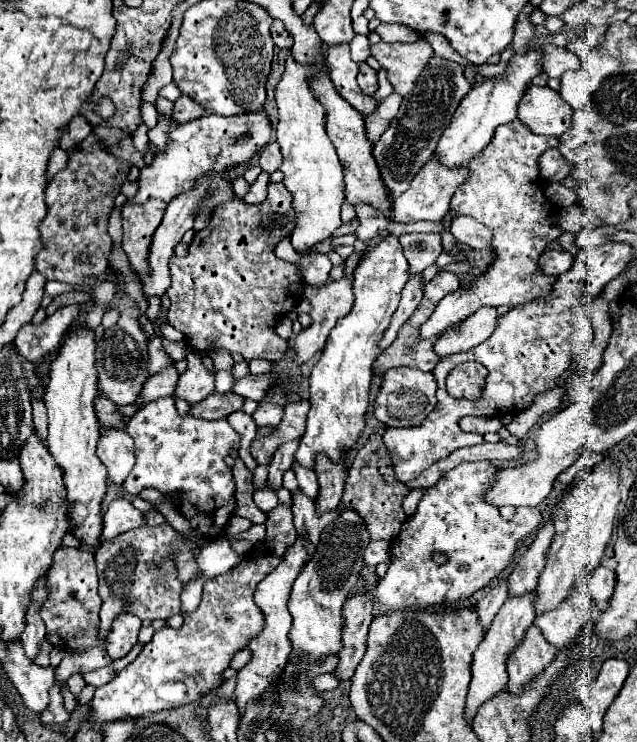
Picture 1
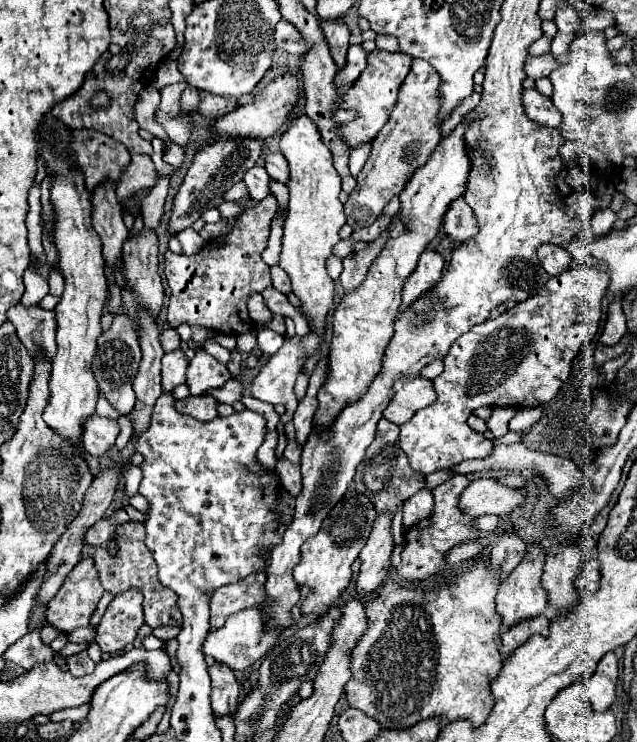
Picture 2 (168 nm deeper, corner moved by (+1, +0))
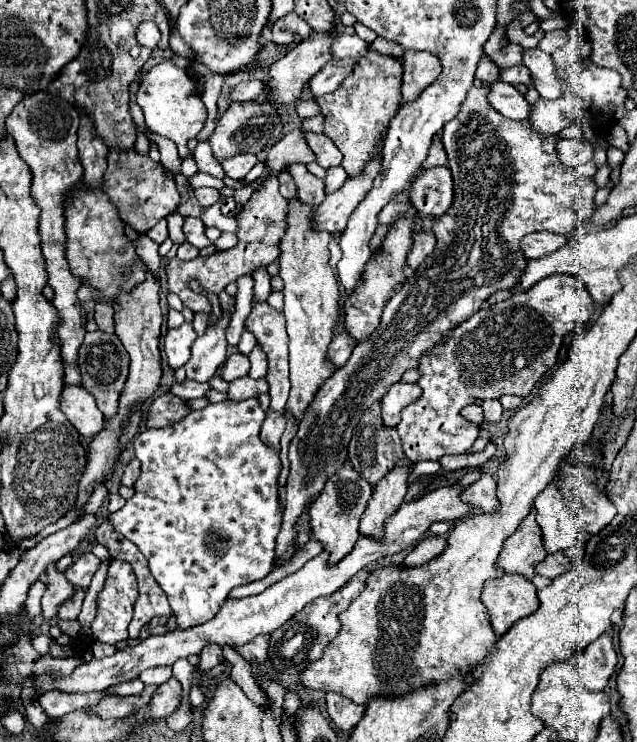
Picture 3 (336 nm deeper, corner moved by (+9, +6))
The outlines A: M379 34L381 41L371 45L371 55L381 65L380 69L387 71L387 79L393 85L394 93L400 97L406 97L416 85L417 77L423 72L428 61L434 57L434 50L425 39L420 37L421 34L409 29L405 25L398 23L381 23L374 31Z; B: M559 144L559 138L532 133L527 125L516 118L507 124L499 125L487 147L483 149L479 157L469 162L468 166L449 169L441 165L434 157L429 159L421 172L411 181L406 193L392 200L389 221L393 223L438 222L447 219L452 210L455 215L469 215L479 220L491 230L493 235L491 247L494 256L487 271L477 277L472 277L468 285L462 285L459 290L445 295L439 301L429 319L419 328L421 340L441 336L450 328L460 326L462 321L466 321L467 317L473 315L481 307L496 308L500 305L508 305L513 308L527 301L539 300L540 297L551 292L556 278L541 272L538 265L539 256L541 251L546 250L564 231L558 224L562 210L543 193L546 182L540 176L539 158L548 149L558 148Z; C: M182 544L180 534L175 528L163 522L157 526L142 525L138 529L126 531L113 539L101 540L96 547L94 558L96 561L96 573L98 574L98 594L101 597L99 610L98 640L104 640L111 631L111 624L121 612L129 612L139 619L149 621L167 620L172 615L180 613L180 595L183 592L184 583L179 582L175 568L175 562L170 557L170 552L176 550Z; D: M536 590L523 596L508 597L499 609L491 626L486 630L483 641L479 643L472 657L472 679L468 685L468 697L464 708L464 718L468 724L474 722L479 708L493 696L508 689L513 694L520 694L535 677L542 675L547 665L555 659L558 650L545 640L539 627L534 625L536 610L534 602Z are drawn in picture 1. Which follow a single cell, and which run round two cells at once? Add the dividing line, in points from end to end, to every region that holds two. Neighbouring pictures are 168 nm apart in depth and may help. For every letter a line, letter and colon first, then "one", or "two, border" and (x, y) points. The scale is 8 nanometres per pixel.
A: two, border (420, 37), (413, 42), (381, 41)
B: two, border (468, 166), (466, 178), (450, 198), (450, 209)
C: one
D: two, border (533, 625), (524, 632), (522, 639), (506, 659), (506, 687)

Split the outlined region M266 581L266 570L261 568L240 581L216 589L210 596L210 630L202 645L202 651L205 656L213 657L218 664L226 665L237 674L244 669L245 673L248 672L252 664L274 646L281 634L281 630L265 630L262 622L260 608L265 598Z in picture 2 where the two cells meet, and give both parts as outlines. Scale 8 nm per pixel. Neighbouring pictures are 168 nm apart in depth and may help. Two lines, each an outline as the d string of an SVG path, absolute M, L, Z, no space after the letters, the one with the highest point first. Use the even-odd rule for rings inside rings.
M261 568L240 581L216 589L209 600L209 631L217 631L224 626L230 615L263 603L266 581L266 570Z
M261 604L238 611L230 615L220 629L209 631L202 645L205 656L213 657L218 664L226 665L227 668L237 674L240 674L239 671L244 671L244 669L246 669L245 673L248 672L252 664L274 646L274 642L281 634L281 630L265 630L260 608Z

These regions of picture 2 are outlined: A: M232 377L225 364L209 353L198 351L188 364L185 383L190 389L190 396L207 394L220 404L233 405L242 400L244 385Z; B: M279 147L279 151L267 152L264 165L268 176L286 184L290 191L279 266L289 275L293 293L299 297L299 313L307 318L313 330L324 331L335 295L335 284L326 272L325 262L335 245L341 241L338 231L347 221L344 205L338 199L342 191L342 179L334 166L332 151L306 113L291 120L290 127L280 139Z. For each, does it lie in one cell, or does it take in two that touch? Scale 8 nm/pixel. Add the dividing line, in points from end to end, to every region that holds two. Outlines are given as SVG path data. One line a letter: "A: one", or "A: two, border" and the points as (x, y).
A: two, border (231, 378), (222, 386), (211, 388), (207, 394)
B: two, border (279, 150), (288, 165), (286, 183)

